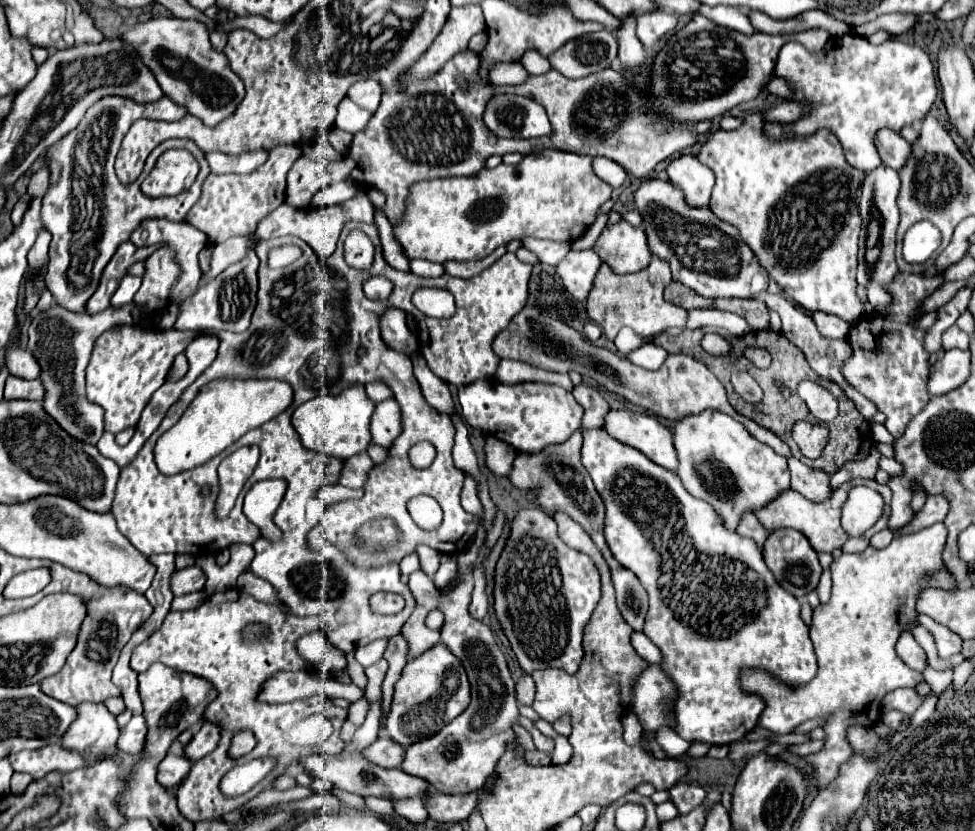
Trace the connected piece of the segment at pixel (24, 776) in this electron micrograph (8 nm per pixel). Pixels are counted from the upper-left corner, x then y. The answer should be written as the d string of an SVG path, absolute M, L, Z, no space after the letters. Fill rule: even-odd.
M14 773L10 779L11 793L23 793L26 790L26 785L30 785L30 781L32 781L32 777L28 773Z

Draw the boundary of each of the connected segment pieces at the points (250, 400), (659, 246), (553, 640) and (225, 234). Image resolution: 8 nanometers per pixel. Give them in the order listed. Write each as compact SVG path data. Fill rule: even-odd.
M222 377L214 379L200 389L196 399L190 403L182 419L168 429L154 447L156 465L164 475L176 475L180 471L194 469L232 443L236 443L244 433L264 425L266 421L274 419L292 403L292 389L284 381L276 379L236 379L236 377Z
M650 179L642 183L642 187L634 195L634 203L636 211L644 217L650 253L658 253L658 257L670 263L674 281L680 281L682 285L710 299L752 299L758 295L752 289L752 277L762 271L762 265L734 225L718 219L708 207L690 207L678 187L660 179ZM704 233L710 233L710 237L700 239L700 235Z
M522 509L510 525L512 533L508 545L496 563L494 587L494 609L502 625L502 631L506 633L512 651L516 653L516 659L526 673L548 667L558 667L566 673L576 673L584 657L582 633L600 599L598 569L584 553L568 547L558 537L554 519L542 509Z
M280 145L270 151L270 159L262 169L248 175L210 175L204 183L200 201L190 209L186 221L204 233L210 233L210 245L222 243L234 235L250 235L270 209L278 207L286 197L286 175L294 161L302 155L300 145Z

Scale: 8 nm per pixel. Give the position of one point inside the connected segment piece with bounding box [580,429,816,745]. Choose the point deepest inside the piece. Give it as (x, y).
(715, 608)

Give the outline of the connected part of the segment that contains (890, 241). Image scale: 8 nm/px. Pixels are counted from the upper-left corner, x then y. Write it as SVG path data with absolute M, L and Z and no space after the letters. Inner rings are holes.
M880 165L866 173L862 187L860 187L860 249L858 249L858 283L868 287L868 301L872 307L882 307L890 303L890 295L882 289L882 283L892 281L898 273L894 261L894 245L896 245L896 229L898 229L898 205L896 197L900 191L900 177L898 171L890 169L888 165Z

